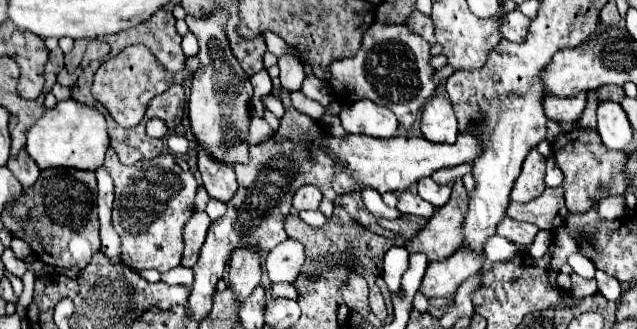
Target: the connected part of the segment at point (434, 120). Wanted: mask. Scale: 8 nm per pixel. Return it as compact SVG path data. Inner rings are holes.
M432 97L422 111L422 135L434 143L454 143L458 137L458 121L452 103L446 97Z

